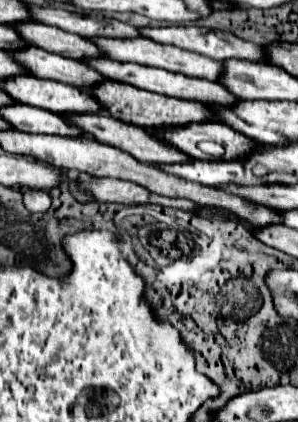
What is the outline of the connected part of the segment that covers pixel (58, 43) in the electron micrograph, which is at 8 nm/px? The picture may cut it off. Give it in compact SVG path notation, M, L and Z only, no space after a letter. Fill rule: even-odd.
M20 23L16 25L18 33L26 37L26 41L34 47L40 47L50 53L58 53L62 57L80 59L80 57L102 57L104 53L90 41L74 33L66 33L58 27L42 25L42 23Z

